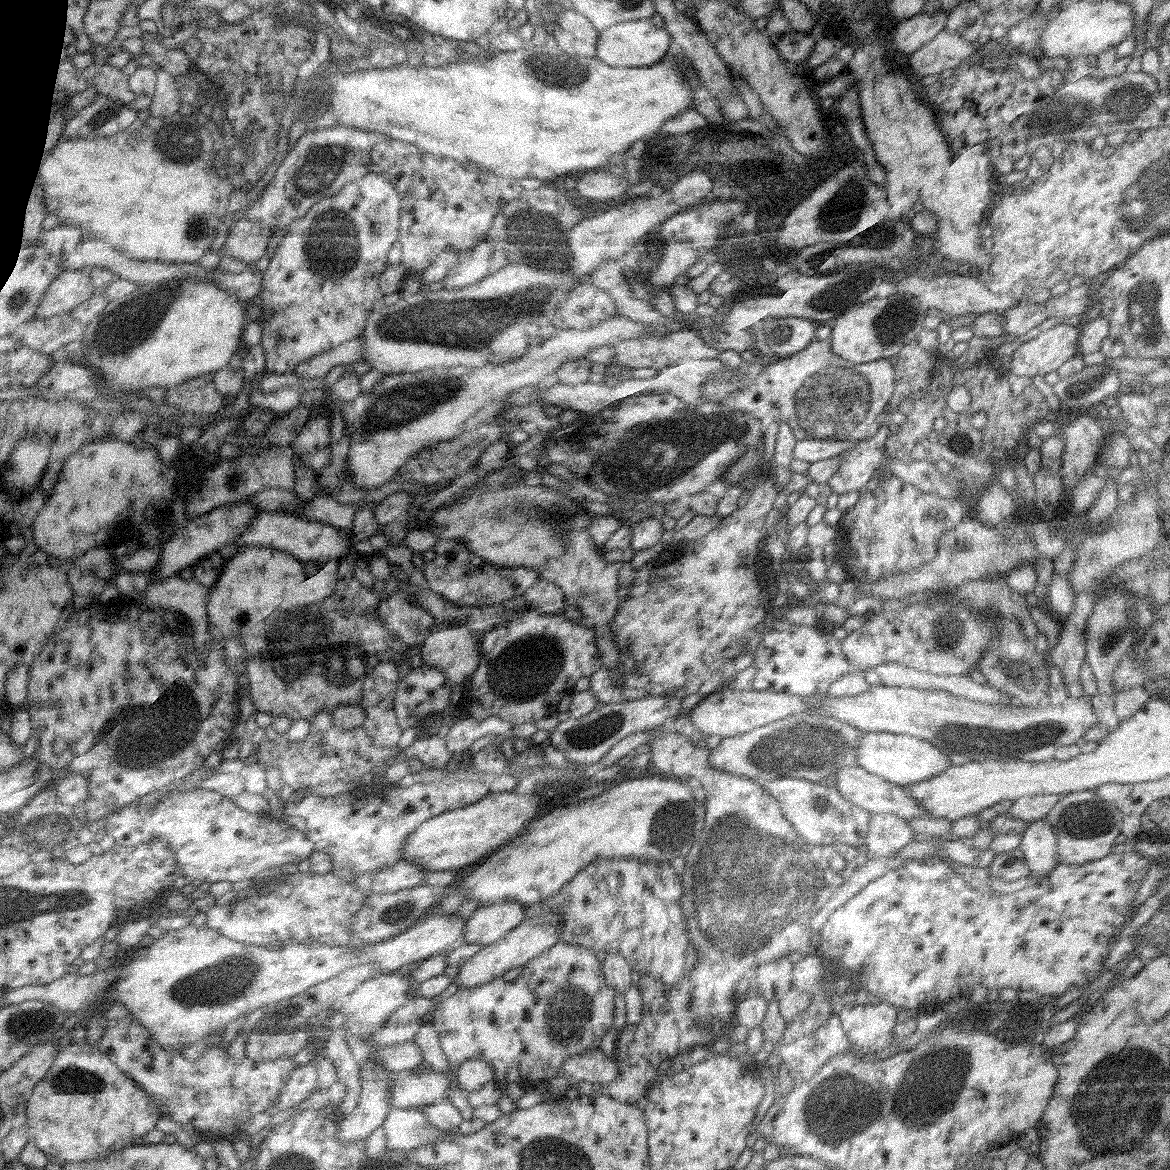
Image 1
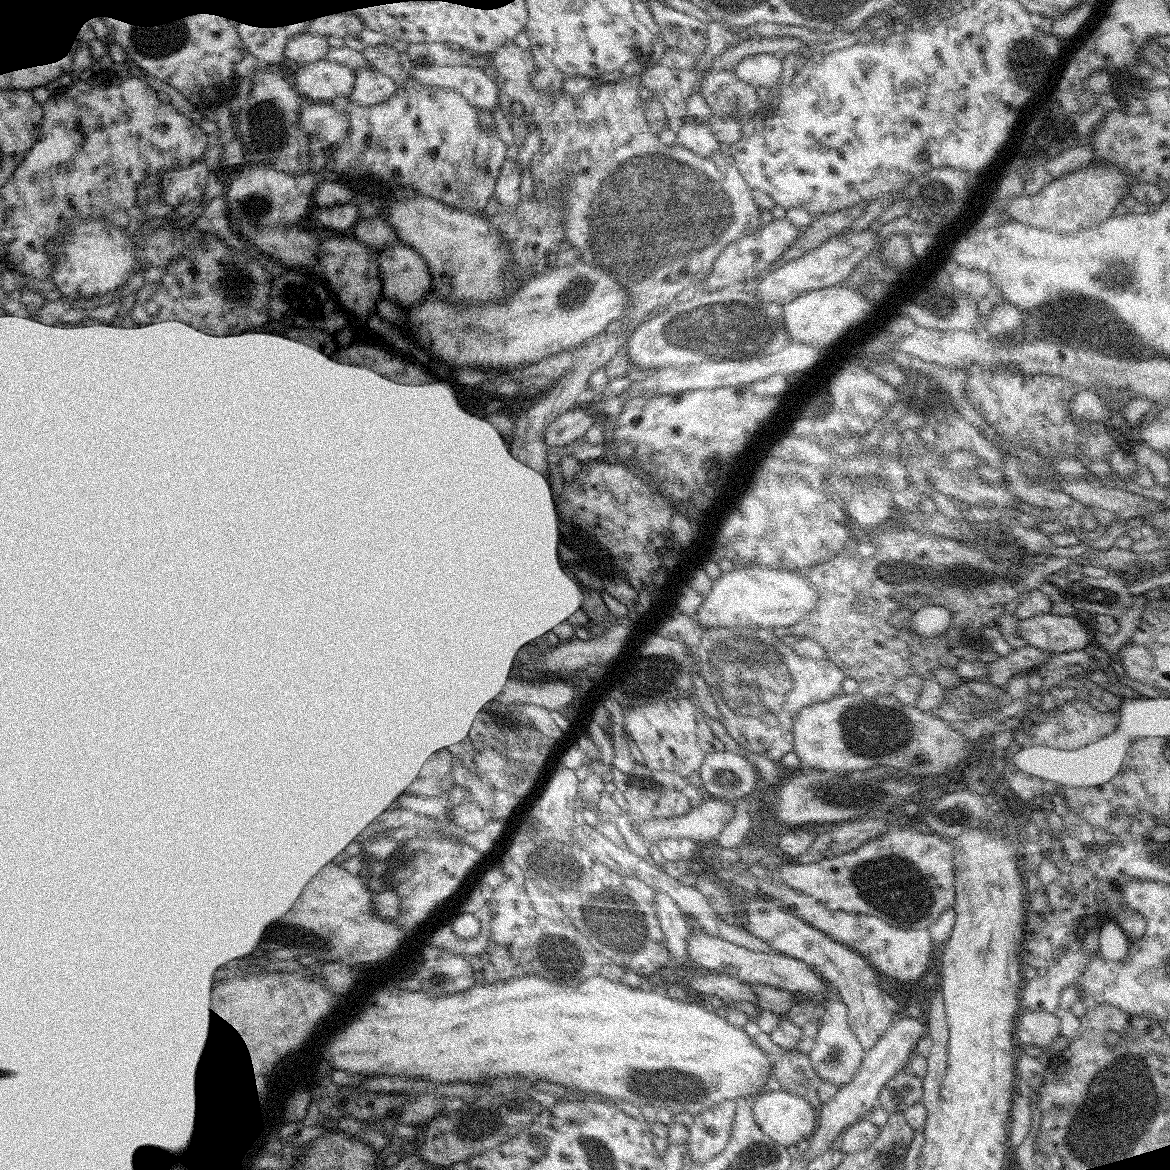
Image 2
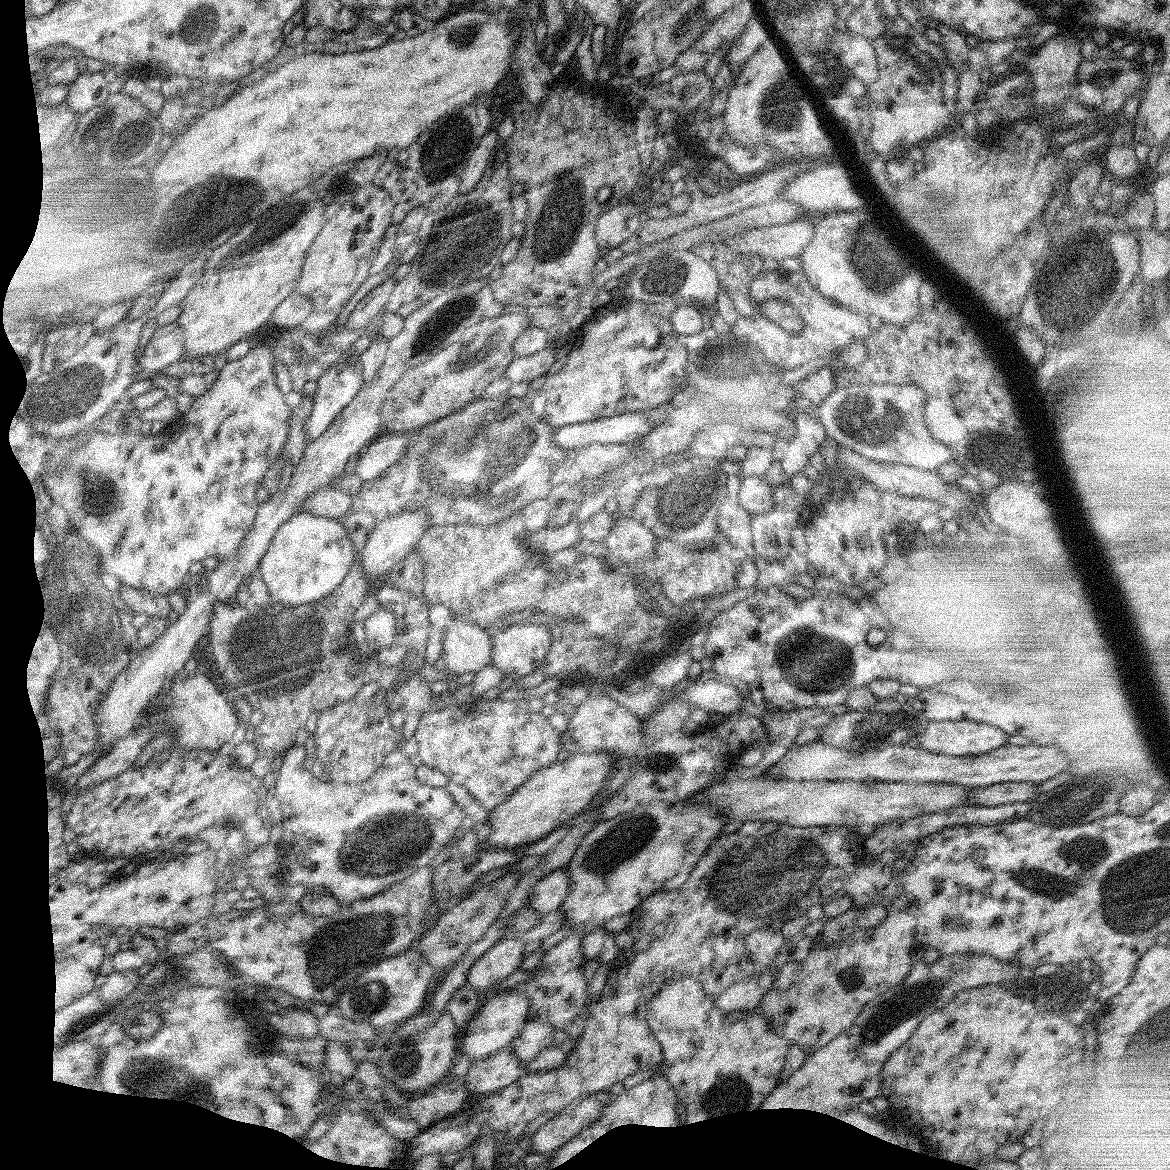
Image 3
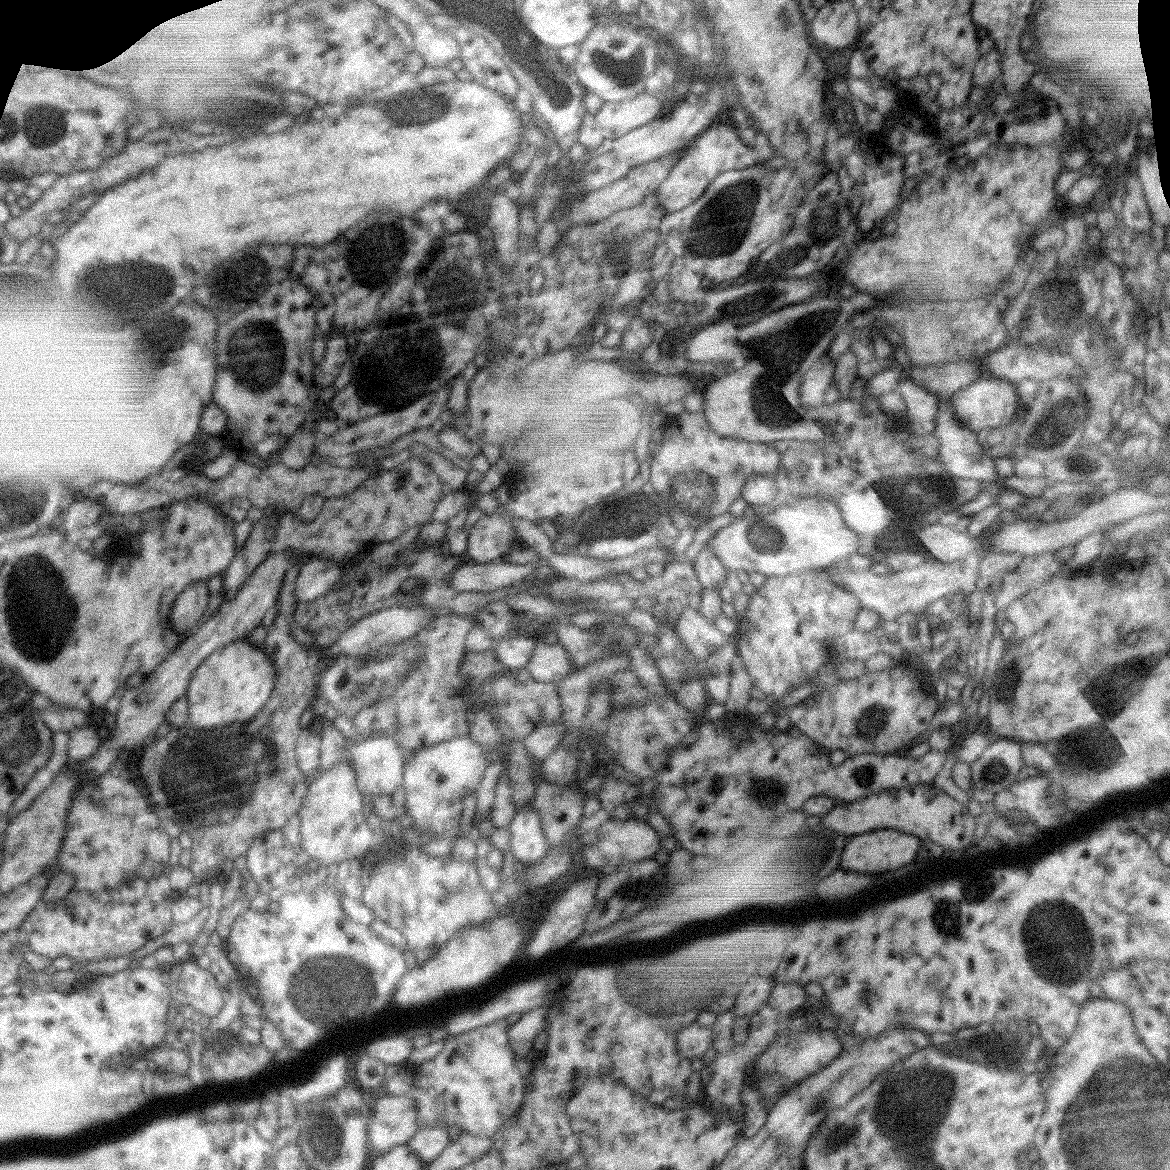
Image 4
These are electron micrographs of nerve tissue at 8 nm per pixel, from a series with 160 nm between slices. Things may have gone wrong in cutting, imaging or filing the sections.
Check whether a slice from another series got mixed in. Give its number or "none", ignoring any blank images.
none

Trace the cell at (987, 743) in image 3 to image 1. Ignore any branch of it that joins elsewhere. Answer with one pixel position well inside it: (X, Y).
(903, 759)

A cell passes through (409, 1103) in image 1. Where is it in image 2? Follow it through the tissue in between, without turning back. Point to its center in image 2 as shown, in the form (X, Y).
(325, 79)

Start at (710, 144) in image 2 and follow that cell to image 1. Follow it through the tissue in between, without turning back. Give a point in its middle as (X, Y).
(775, 981)

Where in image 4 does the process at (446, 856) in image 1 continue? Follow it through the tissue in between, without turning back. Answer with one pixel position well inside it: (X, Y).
(469, 969)

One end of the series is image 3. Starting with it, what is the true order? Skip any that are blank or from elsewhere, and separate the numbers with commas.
3, 4, 2, 1

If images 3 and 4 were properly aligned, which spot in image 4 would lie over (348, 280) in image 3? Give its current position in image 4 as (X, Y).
(283, 384)

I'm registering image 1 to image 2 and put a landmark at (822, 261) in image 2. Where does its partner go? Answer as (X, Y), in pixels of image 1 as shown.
(914, 812)

